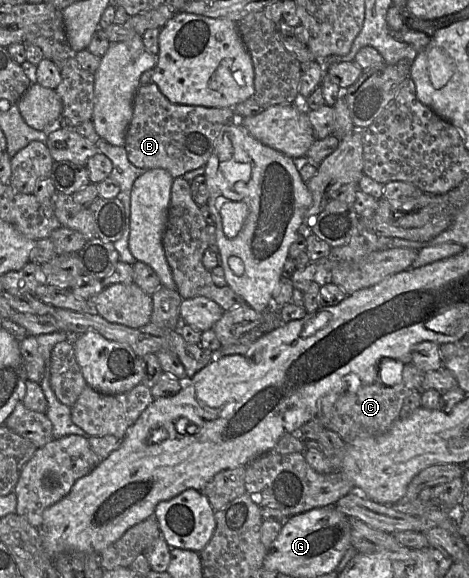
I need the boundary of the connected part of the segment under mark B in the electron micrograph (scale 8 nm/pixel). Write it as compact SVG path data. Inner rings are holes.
M152 82L140 85L136 91L124 147L134 166L145 170L164 169L173 178L182 177L189 171L206 166L222 128L238 120L232 108L173 104Z

